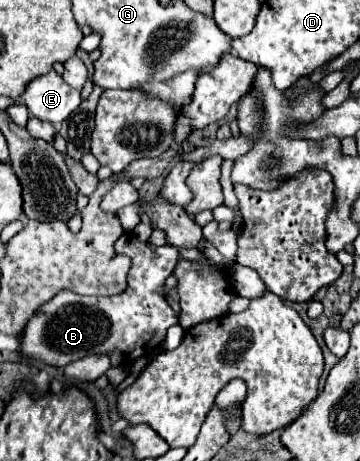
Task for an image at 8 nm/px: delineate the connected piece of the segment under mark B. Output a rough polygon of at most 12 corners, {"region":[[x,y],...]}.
{"region":[[124,232],[116,296],[58,292],[24,326],[22,356],[122,366],[178,324],[164,282],[178,250]]}

